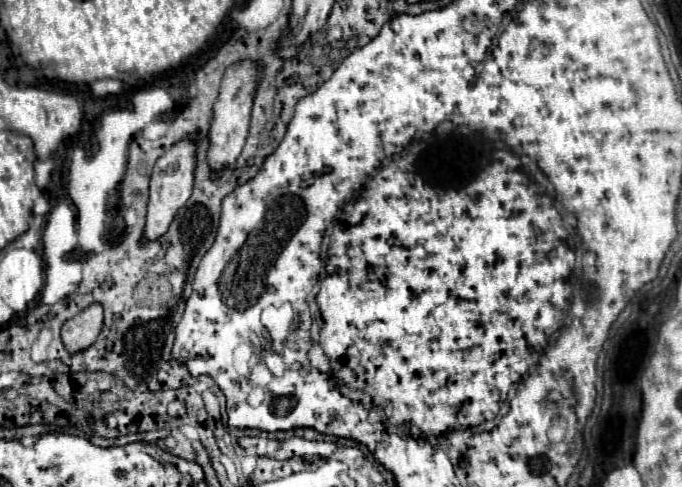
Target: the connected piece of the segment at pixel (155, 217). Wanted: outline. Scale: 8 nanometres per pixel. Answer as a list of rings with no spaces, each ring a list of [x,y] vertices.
[[[184,139],[176,143],[172,149],[168,149],[156,161],[150,179],[150,199],[148,199],[148,213],[146,213],[146,227],[144,227],[142,241],[154,241],[162,237],[168,231],[176,211],[188,201],[194,185],[194,151],[196,151],[194,139]]]

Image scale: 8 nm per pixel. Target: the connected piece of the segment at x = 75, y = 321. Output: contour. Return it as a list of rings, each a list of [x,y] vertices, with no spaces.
[[[90,305],[70,321],[62,325],[62,343],[68,353],[78,353],[88,349],[102,329],[102,307]]]

